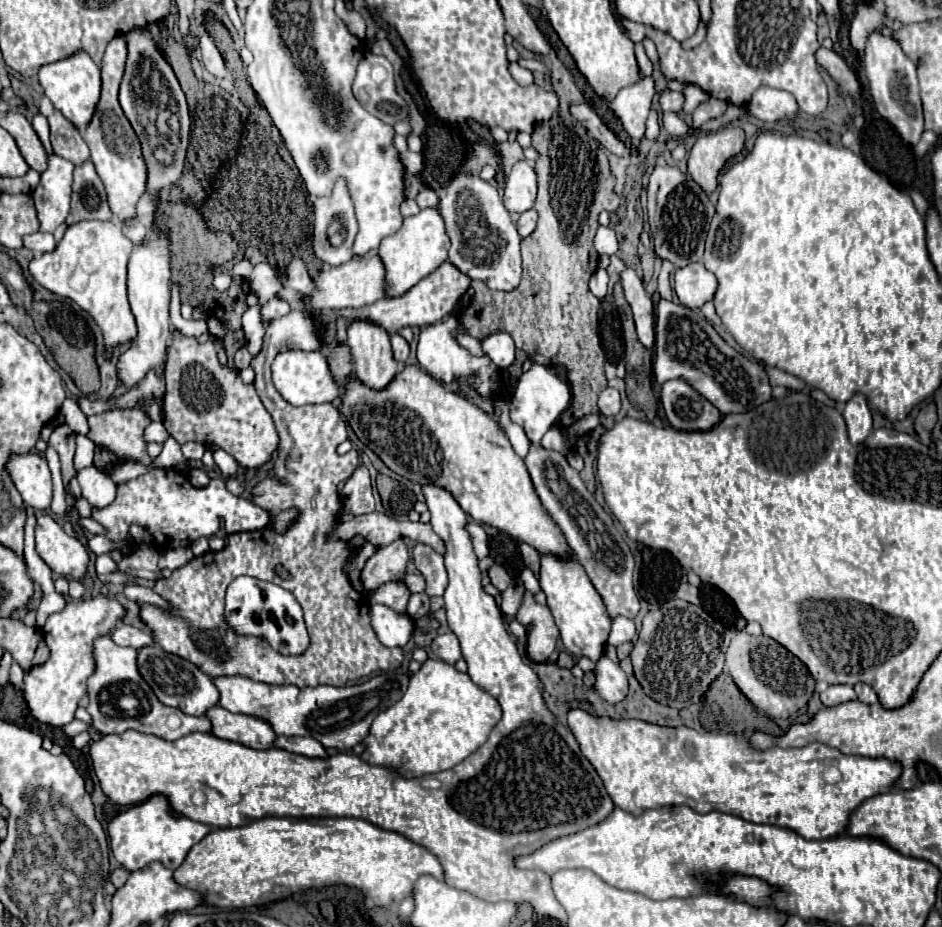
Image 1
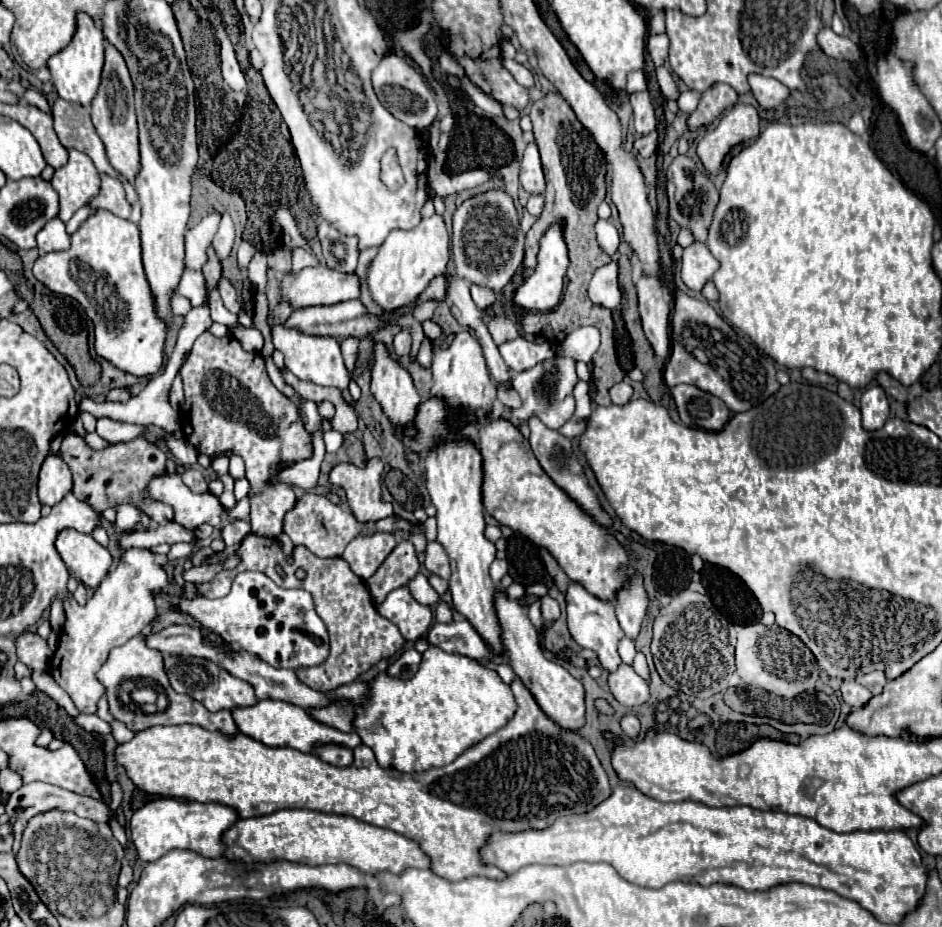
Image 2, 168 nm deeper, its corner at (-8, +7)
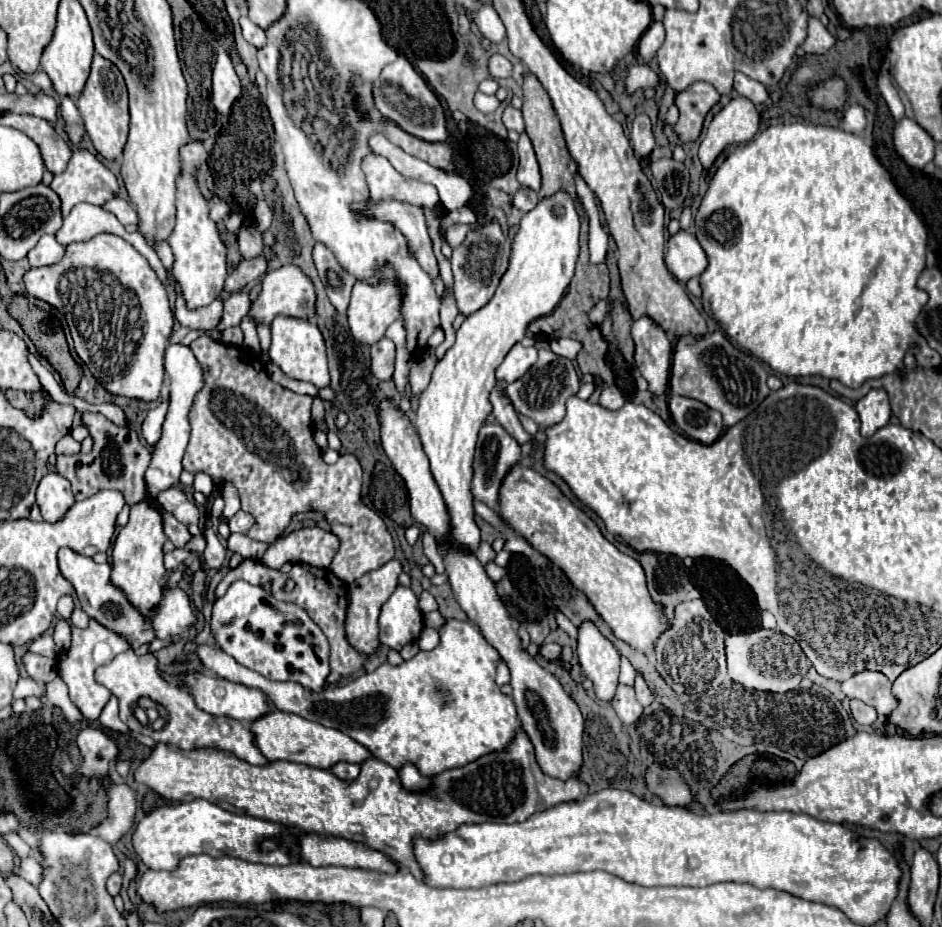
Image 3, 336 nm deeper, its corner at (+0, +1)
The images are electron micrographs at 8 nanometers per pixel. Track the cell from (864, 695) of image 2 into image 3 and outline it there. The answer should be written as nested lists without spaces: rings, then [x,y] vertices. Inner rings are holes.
[[[852,699],[850,701],[850,711],[852,711],[852,717],[860,723],[860,725],[872,725],[876,721],[876,711],[874,707],[858,701],[858,699]]]

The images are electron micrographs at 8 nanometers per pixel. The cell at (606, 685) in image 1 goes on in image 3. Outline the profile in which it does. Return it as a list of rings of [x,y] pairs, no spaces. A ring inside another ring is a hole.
[[[622,683],[616,687],[616,693],[614,693],[614,699],[610,699],[610,705],[614,707],[616,715],[624,725],[636,723],[642,715],[642,705],[636,701],[634,689]]]

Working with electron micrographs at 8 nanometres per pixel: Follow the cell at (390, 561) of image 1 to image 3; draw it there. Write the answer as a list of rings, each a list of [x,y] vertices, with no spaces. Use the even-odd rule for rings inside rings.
[[[398,559],[388,561],[386,565],[366,573],[352,585],[348,585],[348,613],[346,613],[346,635],[354,649],[358,649],[364,655],[372,655],[374,649],[380,645],[378,641],[378,615],[382,603],[394,593],[398,587],[398,575],[402,573],[402,565]]]

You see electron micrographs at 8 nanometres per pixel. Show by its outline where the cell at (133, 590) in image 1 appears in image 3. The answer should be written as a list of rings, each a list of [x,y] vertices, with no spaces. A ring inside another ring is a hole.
[[[234,581],[226,595],[214,601],[212,617],[210,617],[210,633],[220,649],[232,655],[244,667],[264,675],[270,681],[296,681],[306,689],[320,691],[330,673],[328,667],[328,641],[320,627],[308,617],[308,613],[296,603],[284,603],[274,599],[264,587],[250,585],[246,581]]]

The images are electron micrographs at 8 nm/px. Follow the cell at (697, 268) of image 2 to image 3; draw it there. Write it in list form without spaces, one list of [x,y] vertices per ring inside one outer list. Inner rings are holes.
[[[680,231],[666,243],[666,267],[680,283],[688,283],[706,271],[708,257],[692,233]]]

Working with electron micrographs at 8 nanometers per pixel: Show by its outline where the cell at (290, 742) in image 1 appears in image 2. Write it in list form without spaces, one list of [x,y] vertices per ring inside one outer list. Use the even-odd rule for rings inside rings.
[[[320,745],[316,747],[316,755],[336,767],[348,767],[354,763],[354,753],[352,749],[346,749],[342,745]]]

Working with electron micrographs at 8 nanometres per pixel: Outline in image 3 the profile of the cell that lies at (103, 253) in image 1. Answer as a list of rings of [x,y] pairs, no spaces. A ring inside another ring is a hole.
[[[110,233],[94,235],[94,239],[82,243],[70,243],[62,261],[28,269],[24,275],[24,285],[30,295],[54,305],[64,313],[78,357],[88,365],[96,381],[102,383],[110,393],[138,397],[144,401],[154,401],[160,395],[164,379],[162,355],[172,333],[174,315],[170,315],[166,289],[150,269],[148,261],[130,243]]]

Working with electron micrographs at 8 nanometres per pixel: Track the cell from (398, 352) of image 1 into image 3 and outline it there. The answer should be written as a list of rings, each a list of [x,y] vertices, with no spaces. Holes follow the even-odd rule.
[[[380,339],[372,345],[372,373],[378,379],[390,379],[394,373],[394,359],[396,359],[396,347],[390,339]]]

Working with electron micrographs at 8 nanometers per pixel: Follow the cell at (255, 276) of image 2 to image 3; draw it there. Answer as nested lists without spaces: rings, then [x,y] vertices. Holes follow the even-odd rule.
[[[259,323],[256,326],[259,336],[261,351],[267,353],[271,344],[271,332],[269,325]]]

